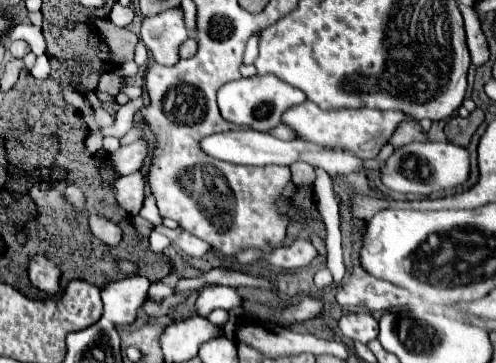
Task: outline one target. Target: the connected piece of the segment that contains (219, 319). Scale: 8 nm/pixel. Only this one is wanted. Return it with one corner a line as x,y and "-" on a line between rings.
215,309
211,314
205,316
205,320
209,320
215,328
221,328
221,326
225,326
225,322
229,320
229,314
225,310

